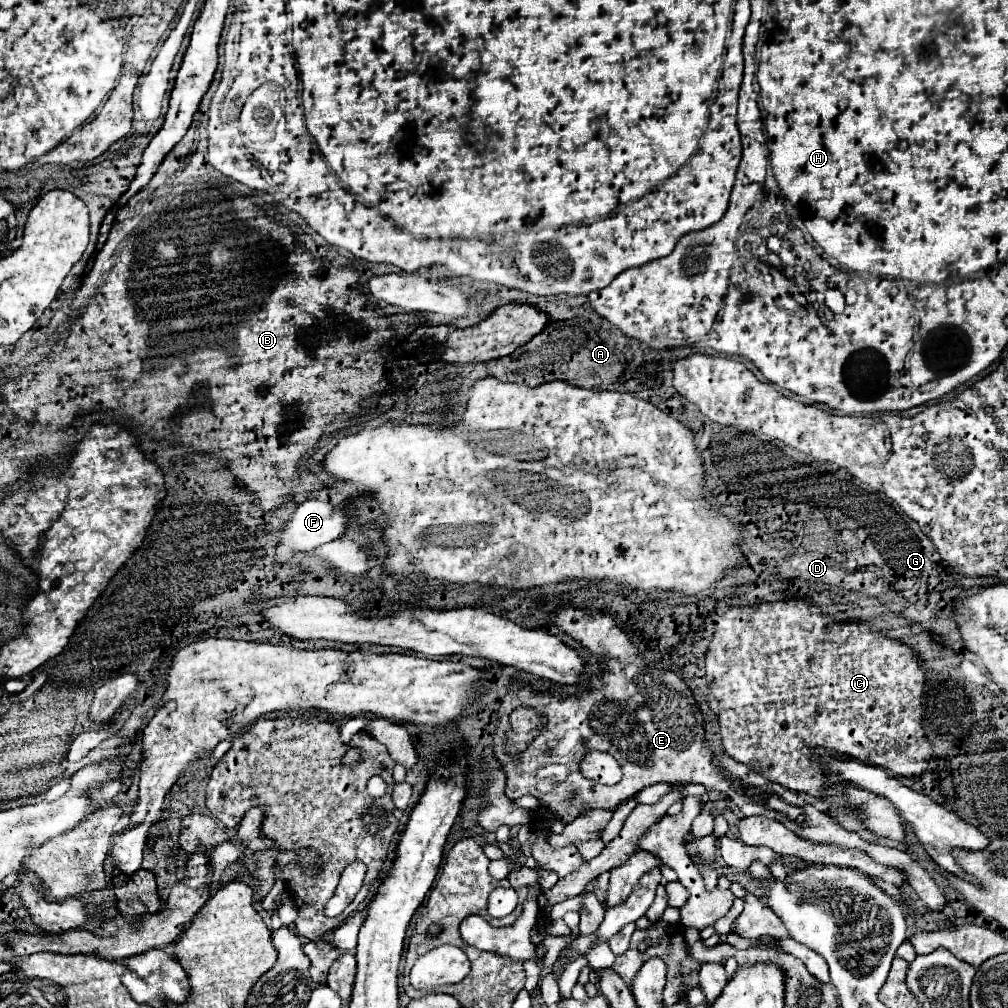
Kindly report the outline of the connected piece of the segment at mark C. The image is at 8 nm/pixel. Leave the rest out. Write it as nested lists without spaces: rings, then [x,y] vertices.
[[[788,600],[788,602],[772,602],[772,604],[760,604],[760,606],[744,606],[744,608],[732,608],[728,610],[716,624],[716,632],[708,644],[706,650],[706,680],[710,682],[712,696],[718,700],[718,720],[720,720],[720,734],[722,744],[728,756],[732,756],[736,762],[748,764],[758,774],[768,776],[768,780],[784,782],[784,788],[794,792],[806,792],[810,796],[818,796],[824,780],[824,770],[820,764],[810,760],[810,748],[814,746],[828,746],[826,750],[832,754],[844,754],[846,758],[854,758],[860,762],[868,760],[868,754],[876,754],[876,764],[882,768],[890,768],[892,762],[892,774],[894,776],[918,776],[928,768],[928,760],[932,756],[930,744],[924,740],[922,730],[922,688],[924,688],[924,670],[918,666],[912,650],[896,640],[890,640],[886,636],[880,636],[878,632],[872,632],[870,628],[850,622],[840,624],[834,618],[826,618],[820,614],[816,606],[808,606],[802,600]]]

